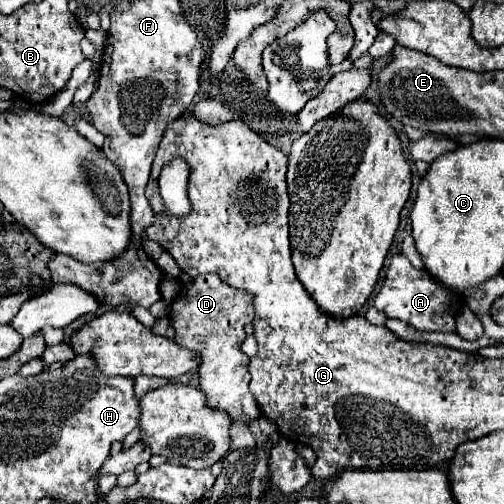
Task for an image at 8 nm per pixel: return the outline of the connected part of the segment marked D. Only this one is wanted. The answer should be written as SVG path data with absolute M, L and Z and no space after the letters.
M198 274L192 284L182 284L184 292L174 306L170 306L170 320L176 330L176 342L182 348L202 354L202 364L198 368L200 388L206 394L210 406L226 410L234 422L252 422L260 416L258 404L250 394L250 358L240 350L246 338L244 326L254 320L254 294L248 290L236 290L222 282L218 274Z

